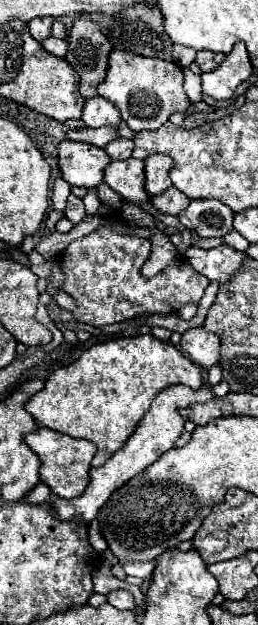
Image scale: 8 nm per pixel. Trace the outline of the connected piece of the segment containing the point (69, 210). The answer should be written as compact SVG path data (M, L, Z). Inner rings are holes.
M68 196L68 204L66 204L66 210L64 210L64 216L72 222L72 226L78 226L82 220L84 220L84 204L80 198L76 196Z

